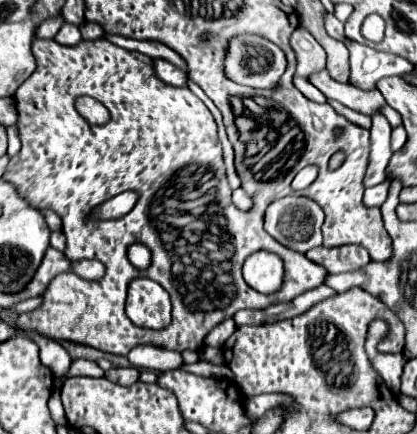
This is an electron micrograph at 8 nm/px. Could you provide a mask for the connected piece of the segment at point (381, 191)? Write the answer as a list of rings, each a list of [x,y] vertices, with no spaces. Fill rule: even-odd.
[[[386,179],[384,183],[380,183],[376,187],[368,187],[364,193],[364,205],[366,207],[381,207],[382,203],[386,201],[390,183],[392,183],[392,179]]]

